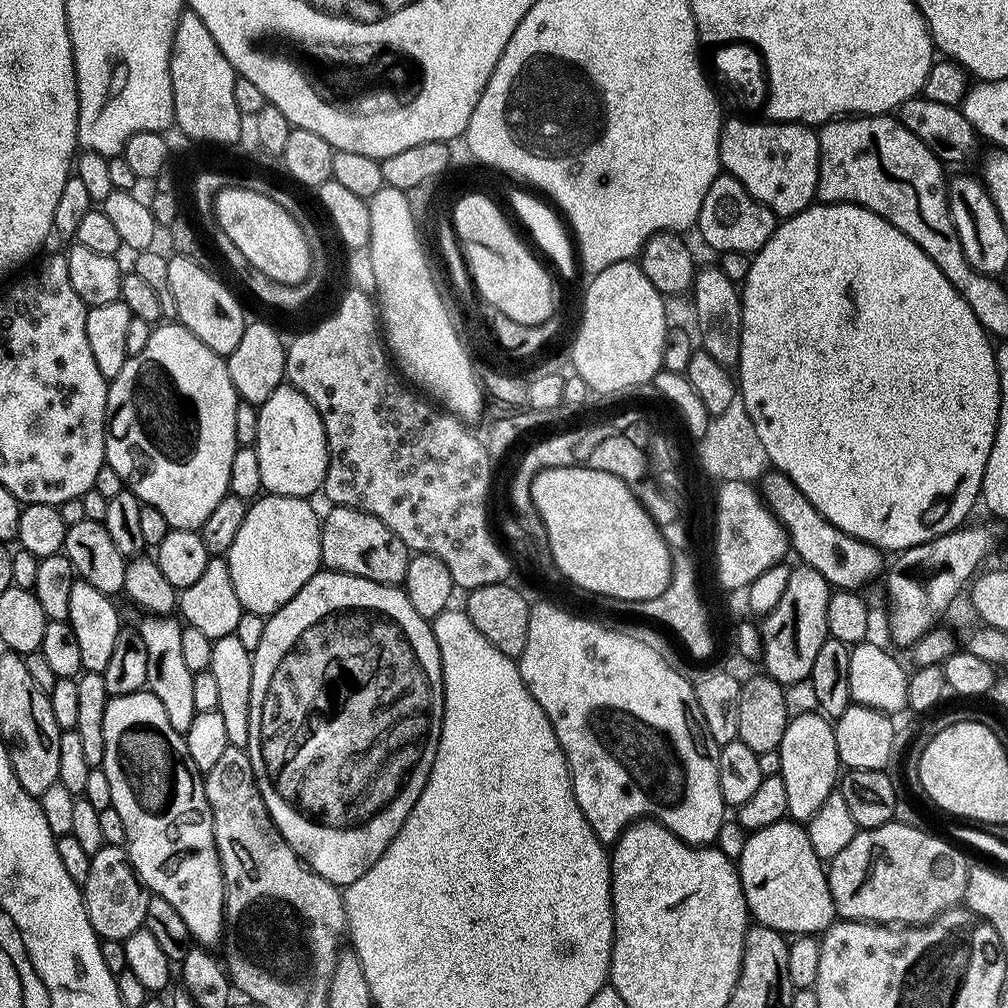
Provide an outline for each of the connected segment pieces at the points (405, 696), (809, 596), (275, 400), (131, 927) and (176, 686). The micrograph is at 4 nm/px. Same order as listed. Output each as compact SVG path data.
M317 570L304 583L302 590L298 590L298 594L294 594L294 598L290 598L290 602L283 604L274 615L265 619L264 629L262 630L262 642L258 642L256 651L252 653L252 669L254 670L254 678L250 678L250 738L248 739L246 751L250 758L250 766L254 766L258 790L270 810L270 818L278 826L282 838L286 838L286 842L300 855L301 860L308 867L314 869L319 876L326 878L331 884L337 886L353 884L358 878L362 878L362 874L366 874L366 870L370 870L370 866L374 866L374 862L378 862L378 858L382 858L386 846L390 846L390 842L394 842L394 838L398 834L398 830L402 830L410 810L414 810L414 802L418 802L418 794L422 794L422 790L430 778L430 770L434 766L434 754L438 750L440 731L444 721L444 675L440 665L438 642L432 633L431 623L422 619L418 614L418 610L414 610L414 606L410 606L410 598L404 593L403 587L379 584L373 580L367 580L361 576L351 576L345 572Z
M800 564L791 571L781 600L762 620L763 671L785 686L811 677L814 658L818 658L822 642L830 639L826 622L826 606L830 595L828 580L822 578L822 574L818 574L818 570L814 570L808 564Z
M281 386L266 398L266 402L258 408L258 426L256 427L256 443L258 454L258 470L262 470L263 491L274 496L299 496L312 498L324 487L324 479L328 473L328 439L322 418L318 410L299 390L291 386Z
M105 845L91 857L90 872L82 891L88 917L100 939L123 941L143 927L150 894L137 878L124 848Z
M145 615L144 621L138 624L142 640L145 642L146 654L149 658L147 687L156 695L158 702L166 710L166 719L174 730L185 732L190 730L190 722L196 717L194 706L194 682L190 666L186 666L186 658L182 655L182 624L172 616Z

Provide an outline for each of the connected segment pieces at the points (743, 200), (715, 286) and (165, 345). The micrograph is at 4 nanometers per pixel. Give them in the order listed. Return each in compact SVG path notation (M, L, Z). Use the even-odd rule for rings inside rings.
M721 174L714 178L710 190L706 190L706 198L702 202L702 210L698 221L700 236L716 252L748 252L755 254L772 236L778 225L778 217L762 202L758 202L738 182L738 178Z
M701 267L692 280L691 296L699 347L724 368L735 369L740 363L742 346L742 296L737 285L736 288L732 285L731 278L722 269Z
M164 322L156 324L150 334L150 342L146 342L142 354L129 356L128 361L122 366L122 374L112 379L108 386L108 415L106 417L106 431L104 433L104 458L106 464L113 468L120 477L123 487L140 499L141 505L154 506L166 518L169 529L181 528L182 530L197 531L204 525L206 518L210 518L210 510L222 502L222 498L229 495L228 483L230 482L230 462L234 462L237 450L236 435L234 434L234 414L238 397L234 386L230 382L228 365L221 353L210 350L210 346L202 343L189 328L179 322Z

